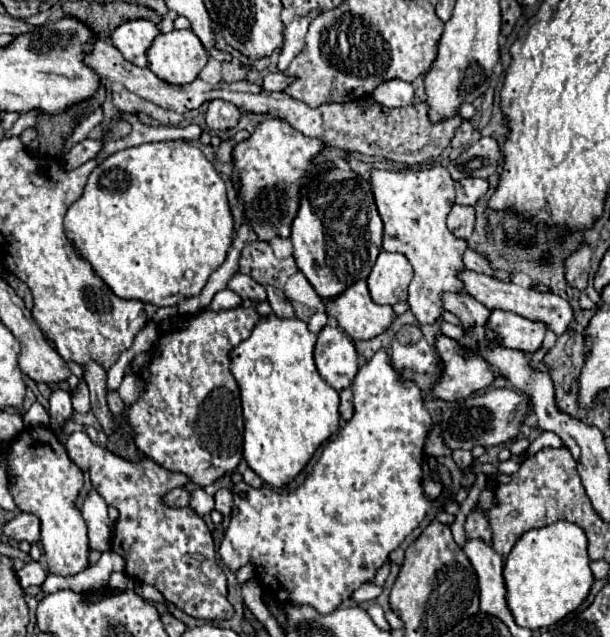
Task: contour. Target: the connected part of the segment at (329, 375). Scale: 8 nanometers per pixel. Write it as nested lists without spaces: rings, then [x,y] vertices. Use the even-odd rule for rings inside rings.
[[[323,327],[315,343],[319,375],[337,391],[347,389],[357,375],[357,351],[351,339],[337,327]]]

